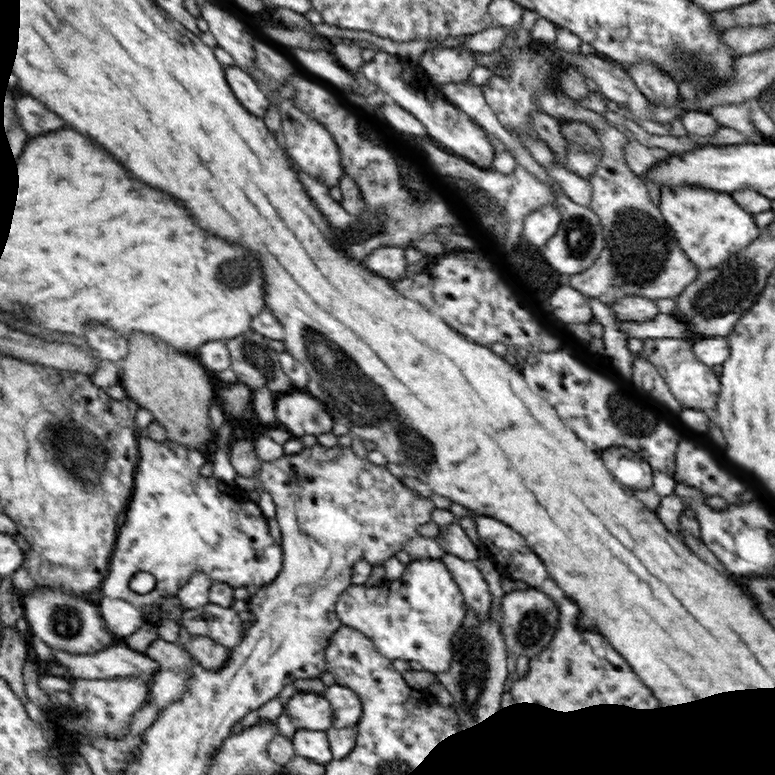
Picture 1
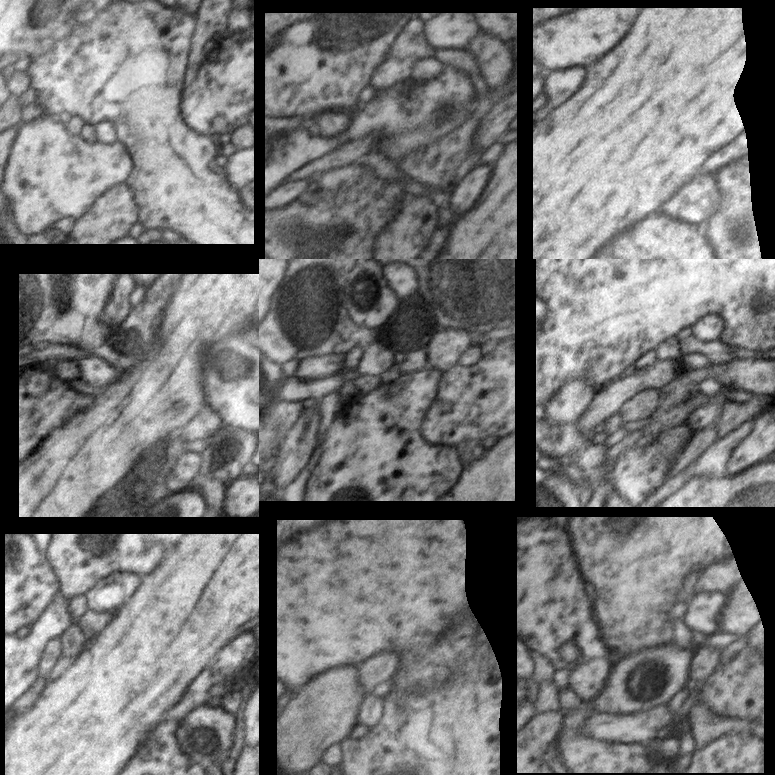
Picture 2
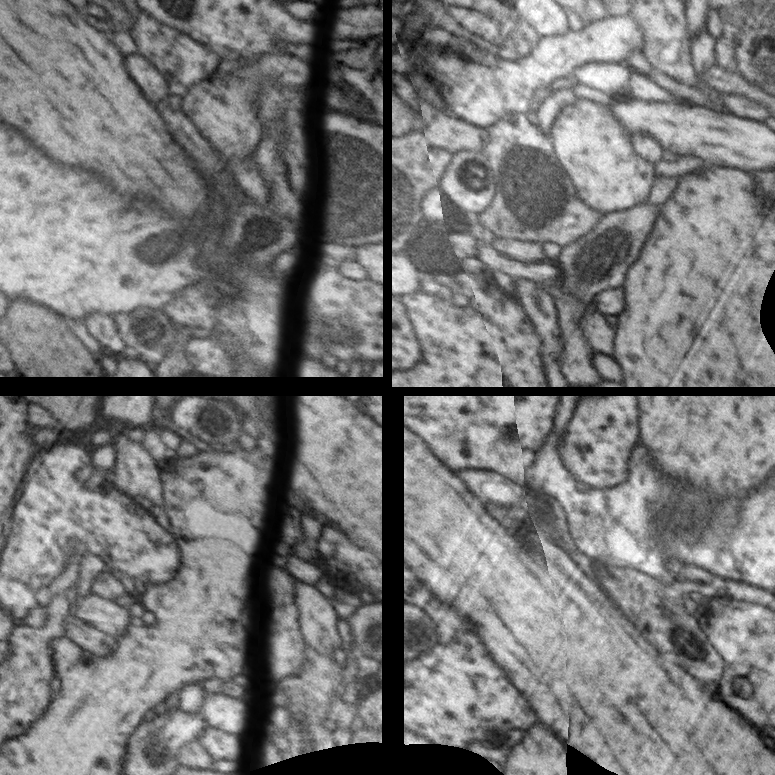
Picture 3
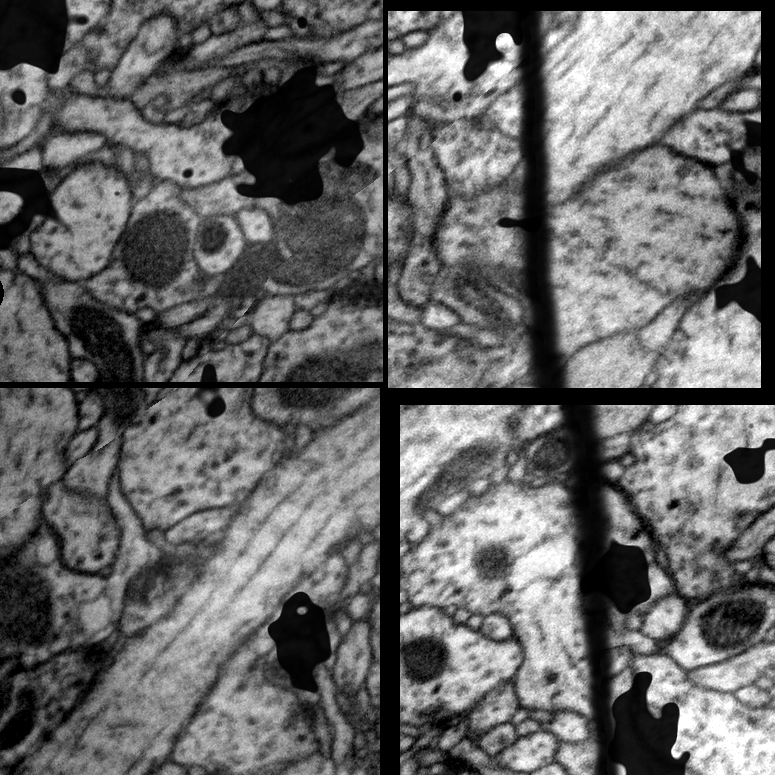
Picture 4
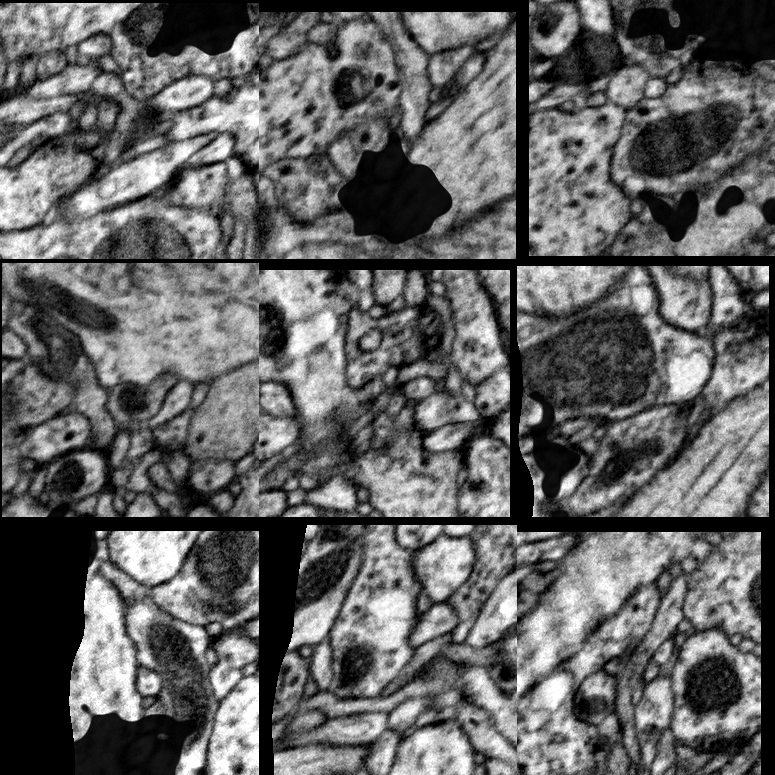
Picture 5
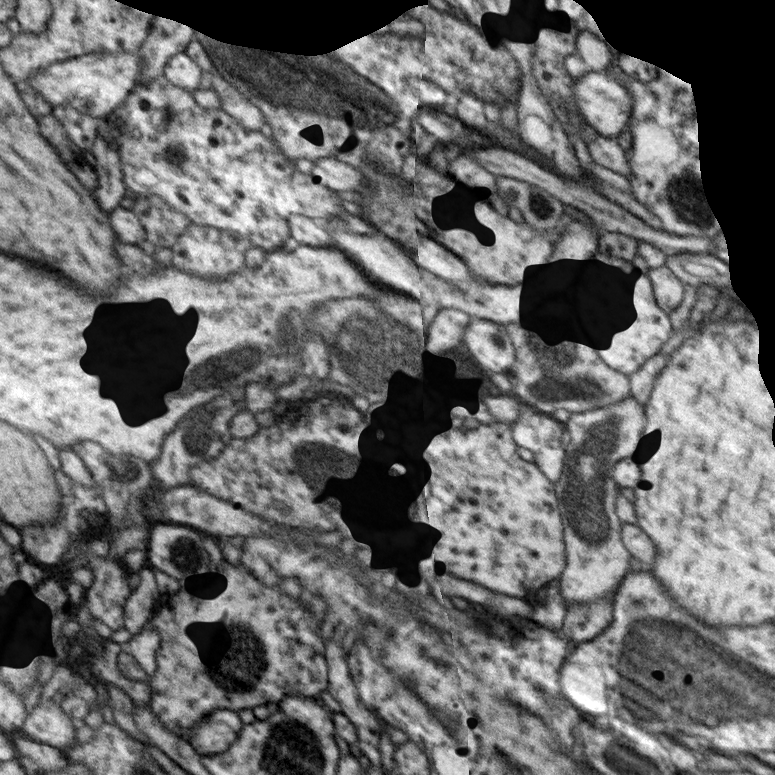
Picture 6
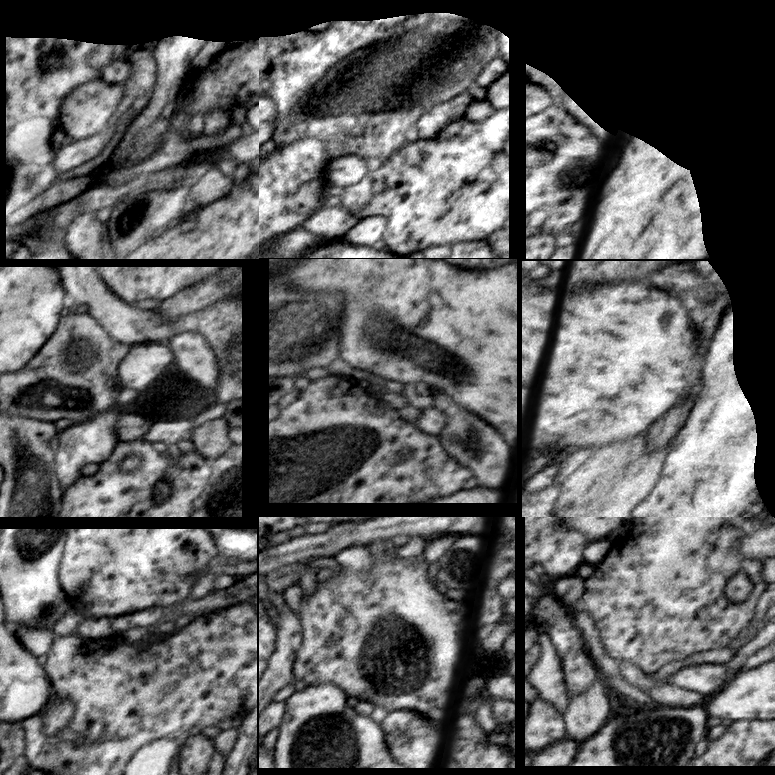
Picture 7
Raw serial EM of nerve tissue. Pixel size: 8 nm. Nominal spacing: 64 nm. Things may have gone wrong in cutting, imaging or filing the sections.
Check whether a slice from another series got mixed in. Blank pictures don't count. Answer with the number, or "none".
none

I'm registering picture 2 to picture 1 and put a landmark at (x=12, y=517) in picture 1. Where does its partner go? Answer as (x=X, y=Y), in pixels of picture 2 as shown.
(x=695, y=579)

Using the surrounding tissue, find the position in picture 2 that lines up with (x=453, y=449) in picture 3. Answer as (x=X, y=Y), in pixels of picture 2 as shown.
(x=152, y=551)

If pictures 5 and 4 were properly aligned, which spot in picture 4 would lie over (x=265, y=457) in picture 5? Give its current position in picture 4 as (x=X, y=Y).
(x=488, y=688)

